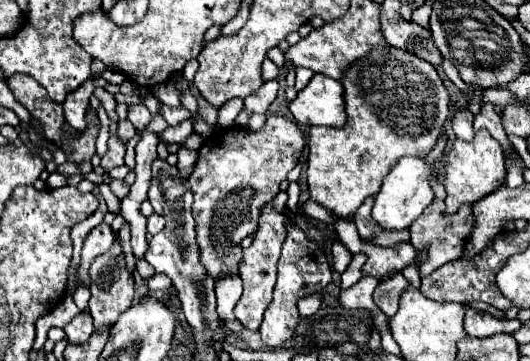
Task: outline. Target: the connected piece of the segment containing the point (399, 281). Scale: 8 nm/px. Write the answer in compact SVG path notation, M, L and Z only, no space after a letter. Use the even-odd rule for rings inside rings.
M397 272L393 278L389 278L385 284L379 284L373 292L373 300L375 304L387 314L387 316L393 316L397 312L397 304L399 304L399 298L401 294L409 288L409 282L407 278Z

